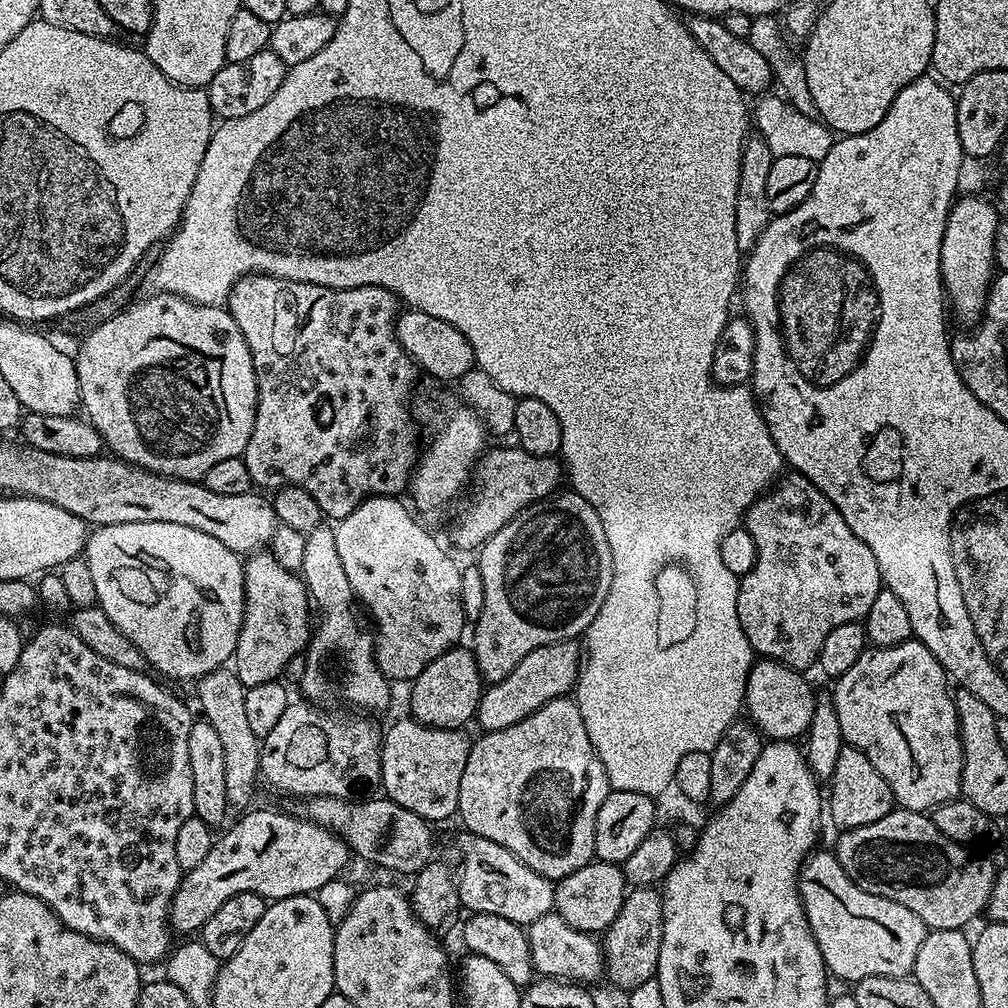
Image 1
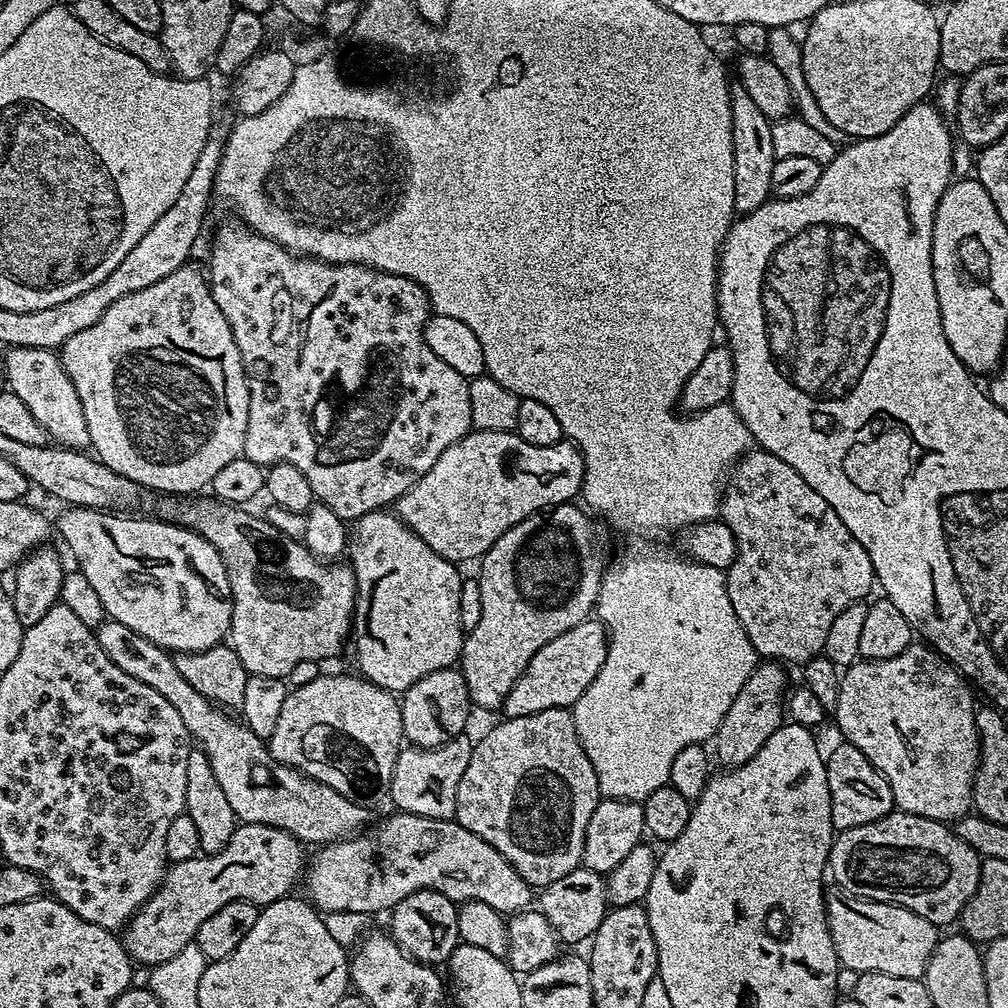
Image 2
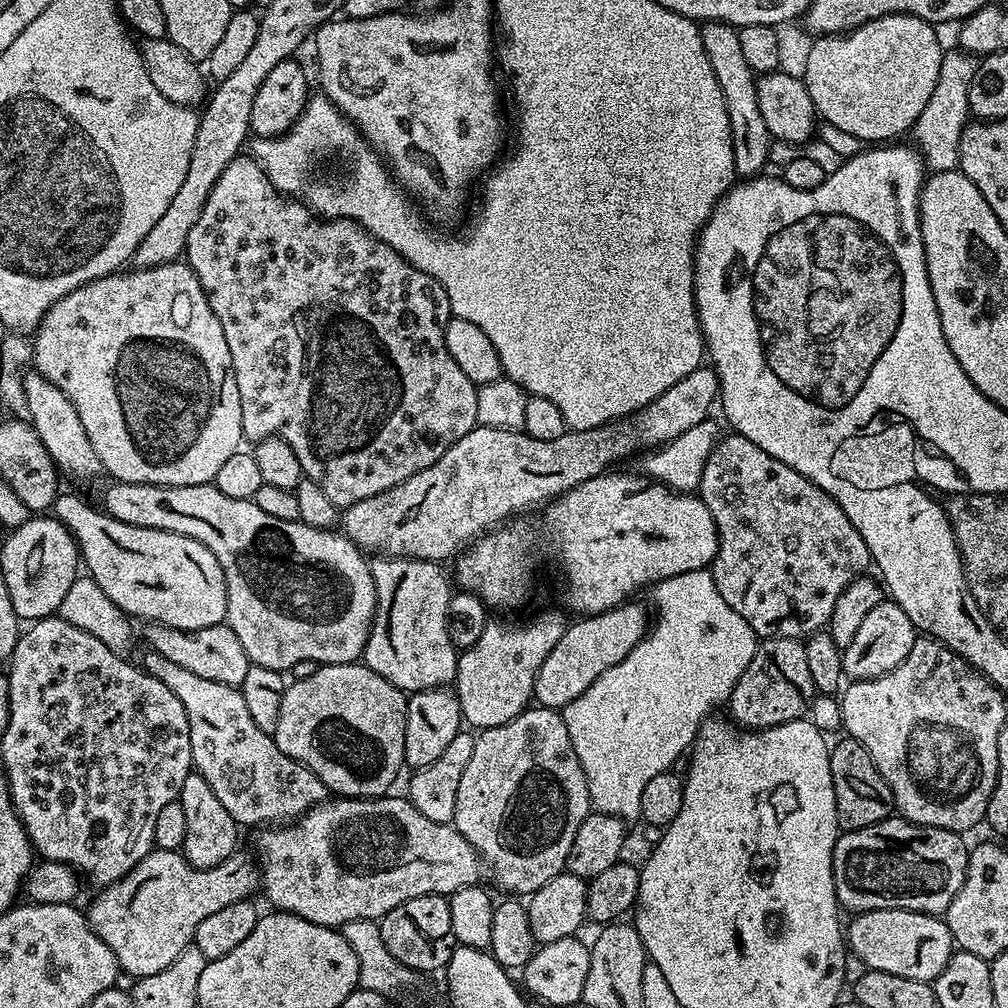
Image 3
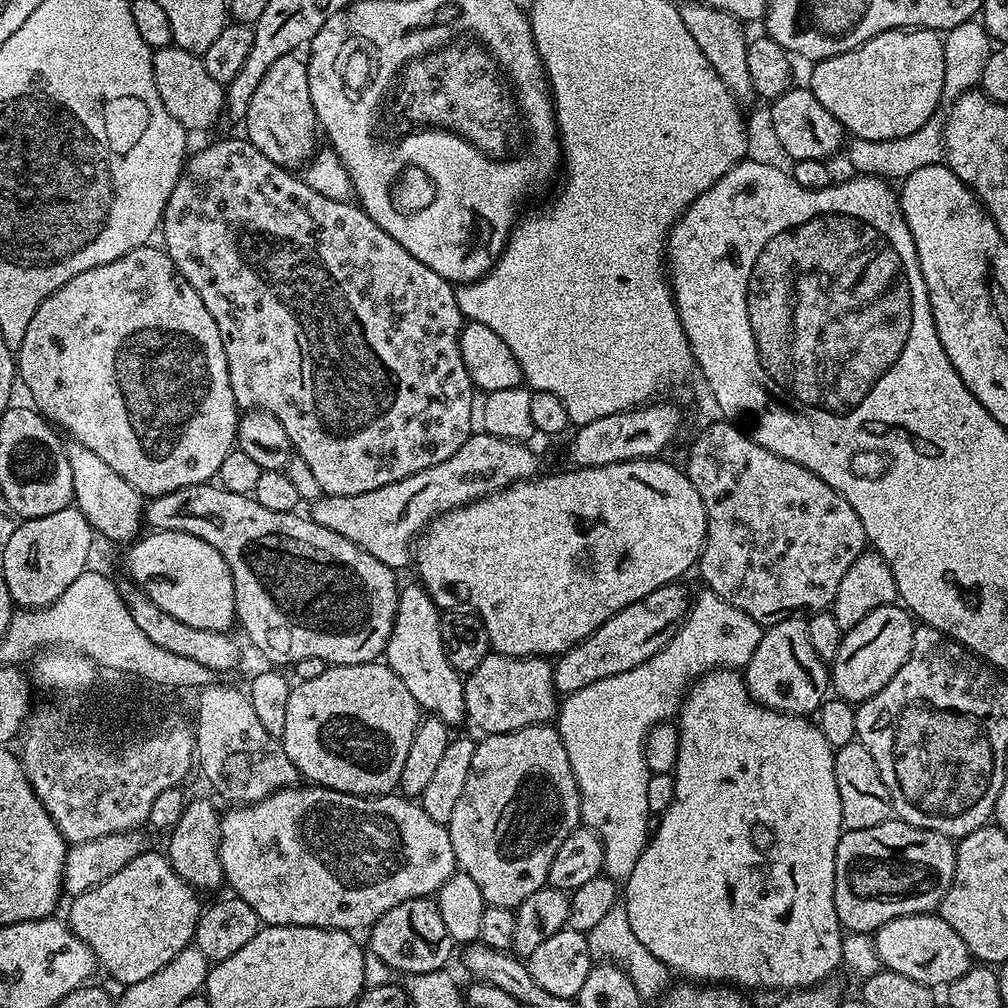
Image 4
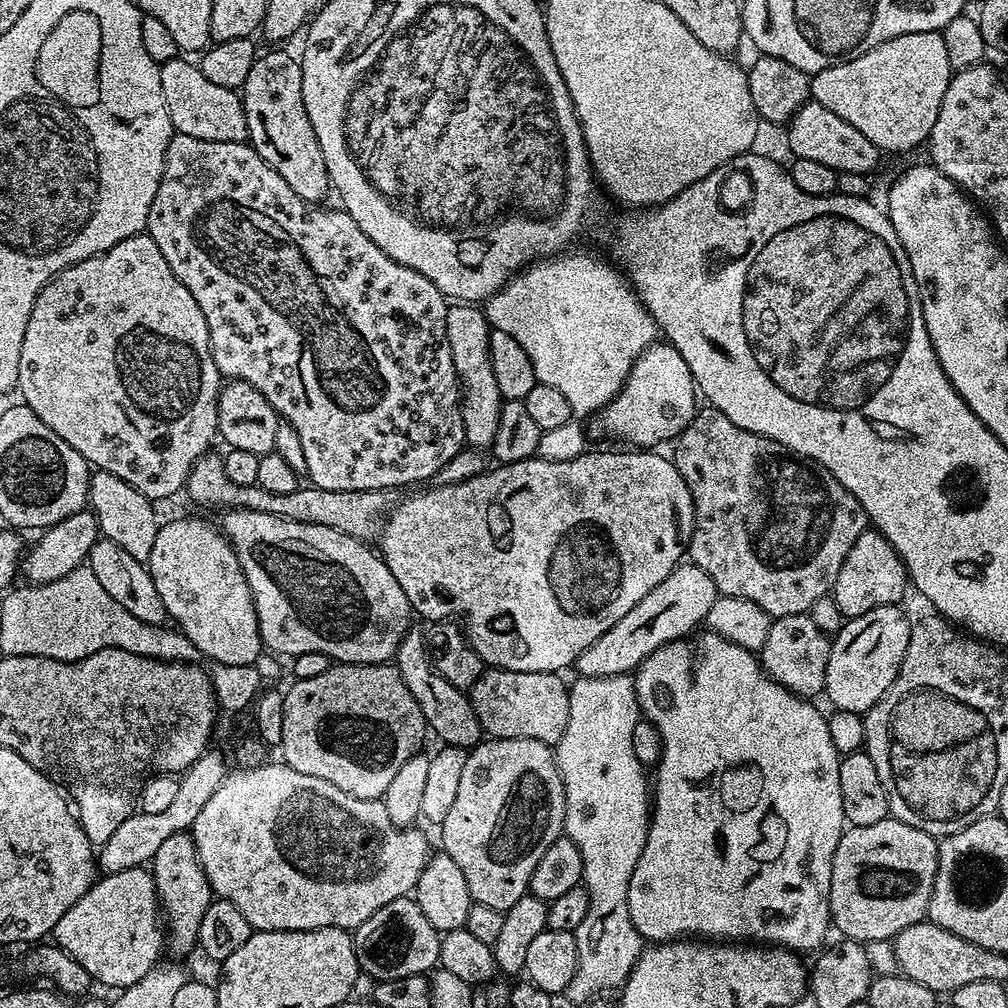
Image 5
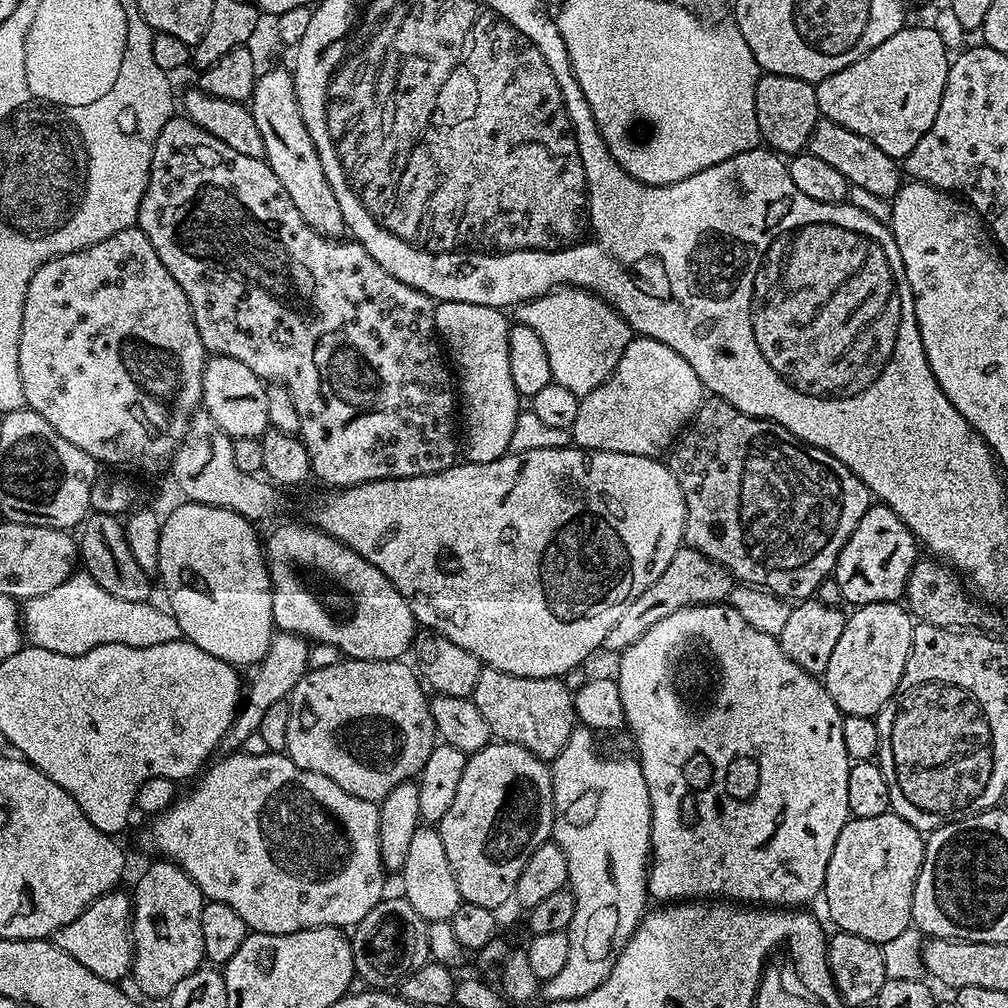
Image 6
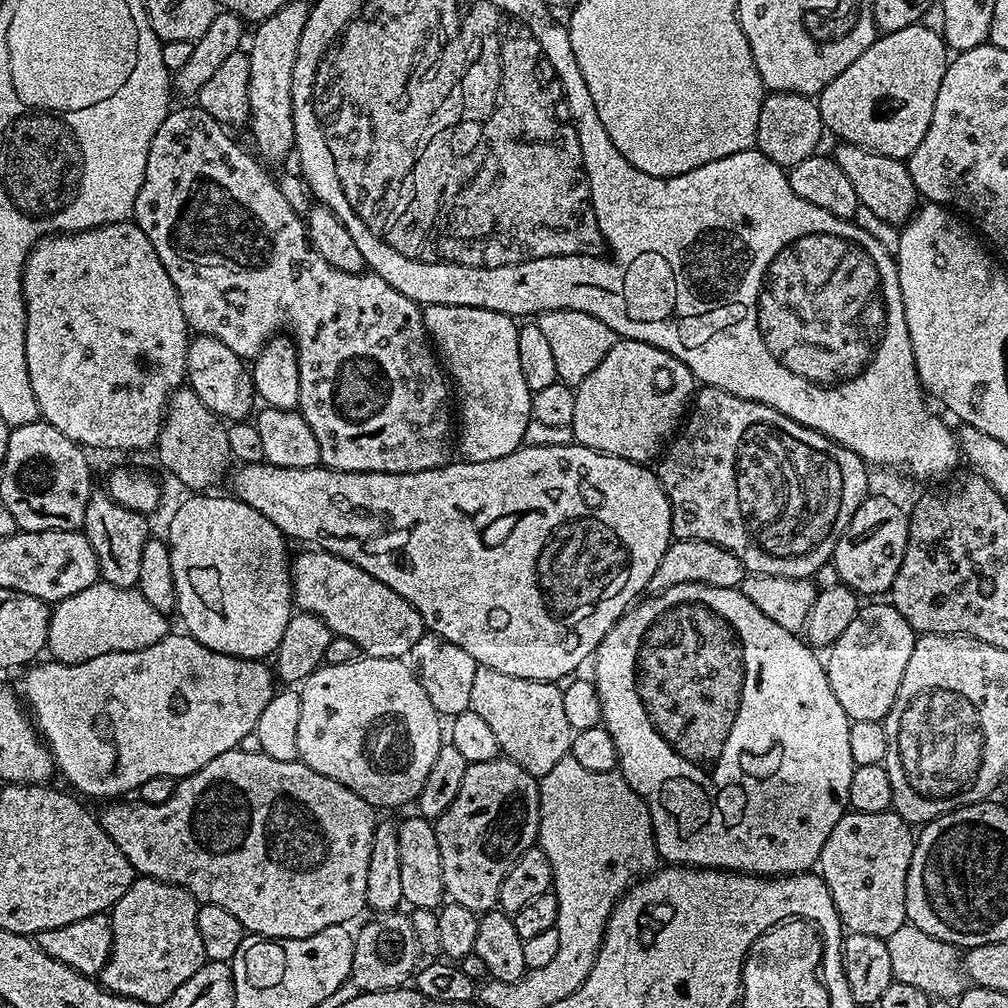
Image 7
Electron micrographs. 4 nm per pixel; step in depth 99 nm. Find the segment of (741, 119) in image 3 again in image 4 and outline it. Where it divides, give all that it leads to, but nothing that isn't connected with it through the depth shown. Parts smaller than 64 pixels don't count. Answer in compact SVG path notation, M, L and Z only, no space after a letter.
M706 2L700 4L683 5L680 8L682 22L686 22L686 30L694 34L694 42L698 42L698 50L706 54L706 62L714 66L714 74L722 78L722 82L730 90L737 104L747 106L751 100L757 99L754 82L750 82L750 66L746 66L749 37L744 37L745 25L737 16L711 8Z

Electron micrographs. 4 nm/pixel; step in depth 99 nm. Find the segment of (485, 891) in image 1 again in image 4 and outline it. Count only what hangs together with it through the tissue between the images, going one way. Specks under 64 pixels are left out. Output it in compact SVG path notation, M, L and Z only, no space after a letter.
M319 786L300 787L283 788L253 804L229 807L227 809L229 812L225 811L220 817L219 850L224 871L224 884L227 887L232 887L231 891L246 901L254 910L254 914L258 914L258 918L265 925L310 926L311 928L338 928L341 930L364 928L363 930L368 930L371 929L374 922L378 922L378 918L382 918L382 914L386 914L386 910L398 906L398 902L406 902L419 896L431 897L452 877L452 873L457 871L454 846L450 842L447 827L434 822L434 818L430 818L430 814L426 814L426 810L420 807L415 799L405 798L400 794L385 794L369 798L351 796L345 792Z

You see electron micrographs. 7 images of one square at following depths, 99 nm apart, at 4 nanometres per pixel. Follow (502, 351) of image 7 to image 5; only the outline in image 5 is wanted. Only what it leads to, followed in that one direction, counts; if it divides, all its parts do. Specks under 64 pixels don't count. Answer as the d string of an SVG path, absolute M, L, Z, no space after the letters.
M456 302L446 314L446 338L450 342L450 354L454 358L456 376L462 385L462 422L465 441L473 449L488 450L493 447L499 430L502 397L494 366L490 362L490 325L479 307L468 302Z

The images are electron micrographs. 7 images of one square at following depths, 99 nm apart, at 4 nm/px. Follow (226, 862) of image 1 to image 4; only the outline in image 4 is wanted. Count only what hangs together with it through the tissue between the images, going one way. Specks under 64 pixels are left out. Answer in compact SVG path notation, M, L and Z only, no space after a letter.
M145 850L134 862L122 866L114 878L106 878L98 886L86 890L86 894L71 897L72 905L68 908L66 923L72 933L84 942L96 956L97 965L105 968L120 986L127 986L134 982L142 982L142 978L150 978L154 970L162 970L174 954L189 947L196 934L196 923L202 911L201 897L192 885L174 870L167 855L160 856L152 850Z

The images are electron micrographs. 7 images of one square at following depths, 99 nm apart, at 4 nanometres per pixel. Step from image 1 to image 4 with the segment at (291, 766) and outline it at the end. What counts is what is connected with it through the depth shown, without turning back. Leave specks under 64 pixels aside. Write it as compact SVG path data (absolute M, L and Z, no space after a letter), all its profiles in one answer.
M373 662L371 664L338 664L325 667L318 678L301 680L295 685L290 694L290 702L286 702L286 730L282 737L282 743L290 762L294 762L296 769L300 771L301 777L313 785L345 792L351 796L382 796L391 793L400 783L402 766L406 762L406 754L410 751L410 742L414 742L414 730L419 726L422 719L422 709L418 702L414 702L414 694L406 690L402 678L387 663Z

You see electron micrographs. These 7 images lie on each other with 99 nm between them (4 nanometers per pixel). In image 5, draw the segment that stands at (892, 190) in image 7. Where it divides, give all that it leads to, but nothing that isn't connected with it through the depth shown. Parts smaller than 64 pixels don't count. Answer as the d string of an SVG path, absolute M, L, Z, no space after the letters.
M809 99L807 104L803 104L793 115L786 125L788 131L788 148L793 153L795 159L811 158L814 162L823 162L830 166L838 174L841 172L853 172L868 176L880 164L882 153L880 149L866 138L866 134L861 134L850 126L850 122L842 122L838 114L826 110L814 99Z

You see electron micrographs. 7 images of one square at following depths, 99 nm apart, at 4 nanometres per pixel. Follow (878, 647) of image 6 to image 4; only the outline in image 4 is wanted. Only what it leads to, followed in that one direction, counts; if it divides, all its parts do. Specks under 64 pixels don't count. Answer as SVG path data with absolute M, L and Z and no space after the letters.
M899 603L870 610L858 626L843 633L837 656L830 662L830 684L835 695L849 702L869 700L906 662L914 642L914 617Z

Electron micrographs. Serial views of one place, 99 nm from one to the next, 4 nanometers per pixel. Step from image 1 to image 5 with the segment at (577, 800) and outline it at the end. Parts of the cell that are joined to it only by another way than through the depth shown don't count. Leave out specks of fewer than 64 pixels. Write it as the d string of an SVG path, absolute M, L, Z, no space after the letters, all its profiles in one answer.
M495 738L485 739L483 742L471 749L466 758L466 766L462 770L462 779L458 785L458 795L452 804L446 818L438 825L440 840L444 843L443 855L454 858L458 862L458 870L466 877L466 886L470 890L473 901L482 906L494 906L494 910L505 912L518 898L529 895L528 887L530 878L534 874L534 866L538 866L538 861L542 859L542 854L550 850L550 846L556 841L564 831L564 819L566 818L566 790L564 789L564 779L556 765L556 754L553 745L543 744L534 738L506 738L498 740Z

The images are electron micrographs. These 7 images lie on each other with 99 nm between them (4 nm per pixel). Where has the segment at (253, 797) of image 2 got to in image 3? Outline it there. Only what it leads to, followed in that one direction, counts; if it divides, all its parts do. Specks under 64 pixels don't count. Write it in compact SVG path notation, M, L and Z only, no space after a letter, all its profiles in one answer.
M148 650L145 653L142 661L144 671L158 678L158 682L170 686L186 710L186 718L190 722L193 769L199 776L206 778L206 782L210 782L210 790L218 794L222 806L226 806L226 811L230 813L230 818L234 818L236 825L280 826L303 816L314 806L329 799L328 787L309 768L282 754L269 732L259 728L254 718L250 718L250 710L246 710L246 698L242 698L239 688L231 688L222 682L210 682L210 678L198 678L198 674L190 674L190 670L174 666L170 658L162 658L162 654L157 652Z

